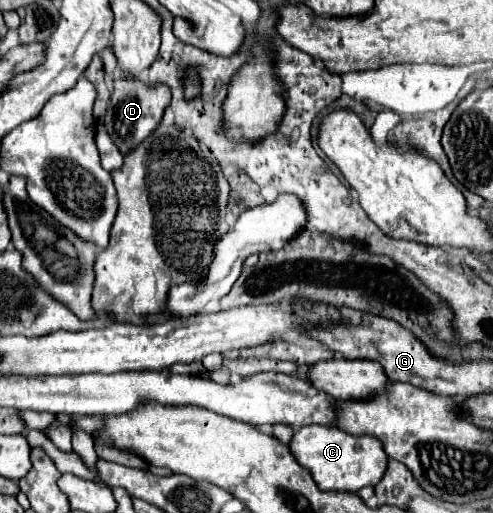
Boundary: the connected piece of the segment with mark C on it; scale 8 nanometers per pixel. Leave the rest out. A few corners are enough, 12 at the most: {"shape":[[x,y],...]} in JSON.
{"shape":[[295,430],[293,458],[321,490],[357,492],[387,470],[375,436]]}

